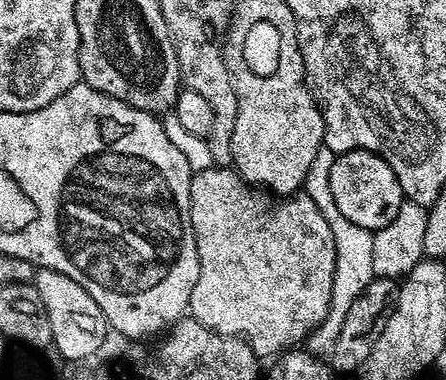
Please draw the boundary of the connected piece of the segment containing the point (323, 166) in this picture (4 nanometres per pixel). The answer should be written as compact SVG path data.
M326 147L319 149L313 164L309 166L309 175L305 182L305 196L313 199L317 211L321 211L325 223L329 223L329 231L332 232L335 244L335 274L327 318L305 338L306 348L316 355L330 354L331 348L337 343L341 323L345 323L345 315L349 307L353 307L353 299L357 299L357 295L361 295L361 291L365 291L365 287L369 287L371 280L376 277L373 269L375 233L365 227L357 227L357 223L349 223L349 219L341 215L341 210L337 207L337 199L333 199L333 187L329 187L329 171L333 171L336 156L332 149Z

